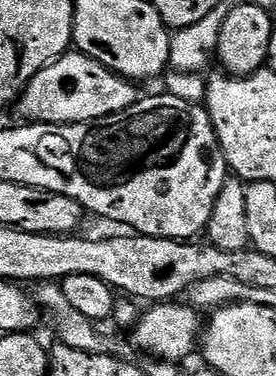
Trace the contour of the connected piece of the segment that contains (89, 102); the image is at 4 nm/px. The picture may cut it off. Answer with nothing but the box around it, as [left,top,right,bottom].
[18,51,138,125]

